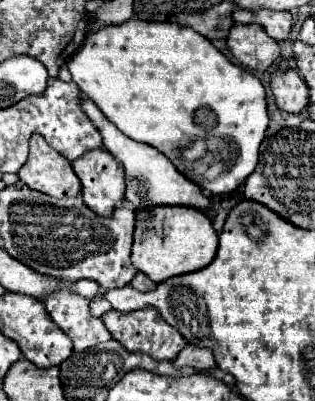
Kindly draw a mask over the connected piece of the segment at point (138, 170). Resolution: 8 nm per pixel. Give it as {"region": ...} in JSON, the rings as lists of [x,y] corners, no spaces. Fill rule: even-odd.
{"region":[[[83,94],[79,96],[81,100],[81,110],[85,110],[87,118],[93,122],[93,126],[99,130],[101,138],[103,138],[103,146],[123,164],[125,168],[125,198],[135,204],[137,208],[153,208],[153,206],[189,206],[189,208],[199,208],[201,212],[211,208],[211,198],[195,184],[189,182],[189,178],[185,178],[175,166],[173,162],[169,162],[169,158],[165,158],[165,154],[161,154],[157,148],[137,142],[125,134],[121,134],[117,130],[117,126],[113,126],[113,122],[109,122],[105,118],[105,114],[101,114],[101,110],[97,110],[97,106],[93,106],[93,100],[83,98]]]}

